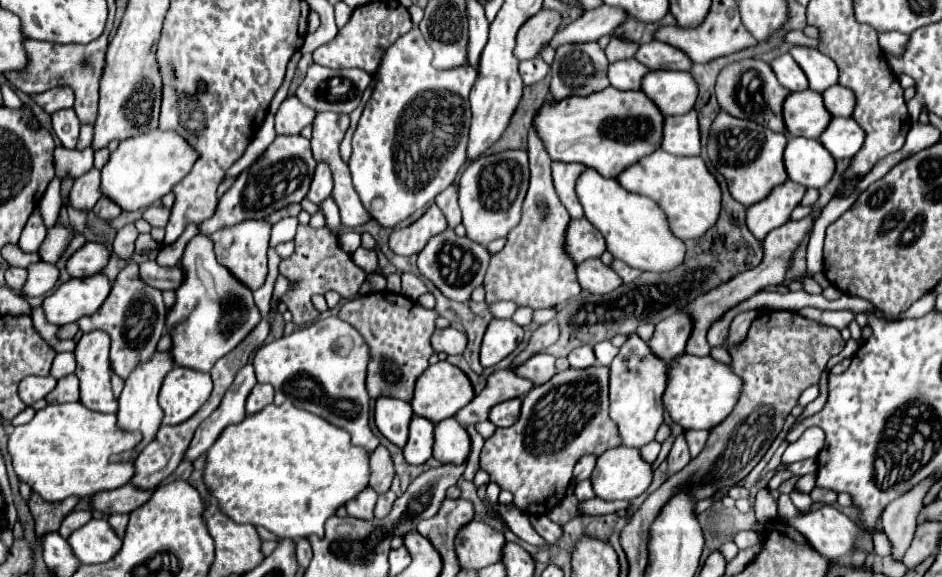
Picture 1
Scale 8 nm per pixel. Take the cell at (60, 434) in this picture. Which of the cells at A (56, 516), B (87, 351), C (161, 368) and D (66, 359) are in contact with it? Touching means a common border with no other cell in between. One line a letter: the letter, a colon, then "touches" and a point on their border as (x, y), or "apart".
A: touches (55, 501)
B: touches (95, 410)
C: touches (126, 450)
D: apart

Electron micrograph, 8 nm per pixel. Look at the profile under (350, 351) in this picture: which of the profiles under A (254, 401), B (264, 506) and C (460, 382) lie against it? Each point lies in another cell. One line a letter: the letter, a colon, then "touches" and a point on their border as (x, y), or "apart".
A: touches (272, 389)
B: touches (325, 420)
C: apart

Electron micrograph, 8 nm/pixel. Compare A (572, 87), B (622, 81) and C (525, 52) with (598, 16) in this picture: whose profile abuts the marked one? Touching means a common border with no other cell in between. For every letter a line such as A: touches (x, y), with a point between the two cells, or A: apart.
A: touches (575, 43)
B: apart
C: touches (553, 35)

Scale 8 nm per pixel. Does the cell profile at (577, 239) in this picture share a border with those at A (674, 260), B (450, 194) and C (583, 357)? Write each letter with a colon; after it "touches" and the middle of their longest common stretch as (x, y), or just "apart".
A: touches (597, 230)
B: apart
C: apart

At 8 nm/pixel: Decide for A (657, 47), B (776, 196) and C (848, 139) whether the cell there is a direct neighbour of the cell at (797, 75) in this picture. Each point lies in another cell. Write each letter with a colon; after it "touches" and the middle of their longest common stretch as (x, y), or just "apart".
A: apart
B: apart
C: apart

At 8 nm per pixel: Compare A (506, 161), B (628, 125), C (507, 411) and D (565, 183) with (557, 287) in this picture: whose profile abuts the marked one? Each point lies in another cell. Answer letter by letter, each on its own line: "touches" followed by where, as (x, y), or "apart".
A: touches (526, 192)
B: touches (542, 141)
C: apart
D: touches (556, 192)

